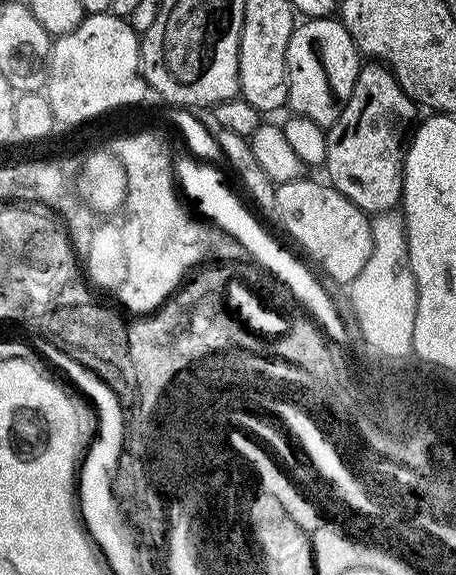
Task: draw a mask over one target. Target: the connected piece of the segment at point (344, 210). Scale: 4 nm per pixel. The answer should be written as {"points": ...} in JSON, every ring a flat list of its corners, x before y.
{"points":[[300,176,291,182,280,182,275,187,277,196,277,218,283,221,283,226,319,261,319,266,335,282,349,284,365,268,377,248,376,235,371,235,372,219,363,213,357,204,353,204,334,186,323,182,310,182,307,176]]}

